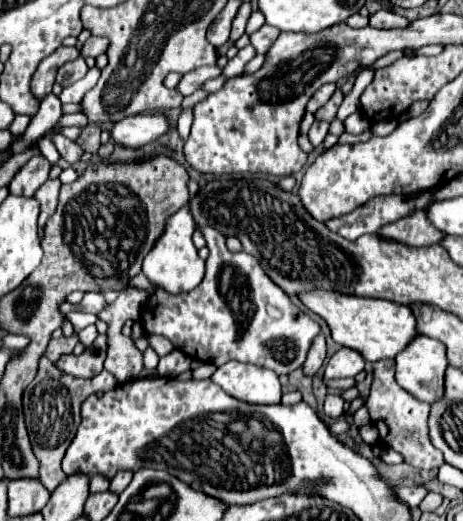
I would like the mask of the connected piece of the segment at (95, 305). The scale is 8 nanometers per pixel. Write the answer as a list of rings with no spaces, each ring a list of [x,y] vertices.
[[[86,292],[84,300],[80,304],[70,304],[70,302],[62,302],[62,314],[70,314],[70,312],[92,312],[98,314],[102,308],[106,306],[106,300],[102,298],[100,292]]]

